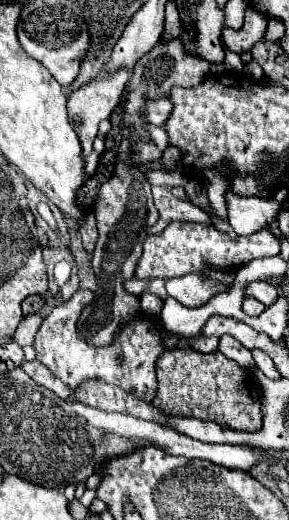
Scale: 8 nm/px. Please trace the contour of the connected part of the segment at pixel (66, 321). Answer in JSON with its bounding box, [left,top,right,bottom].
[34,290,180,402]

